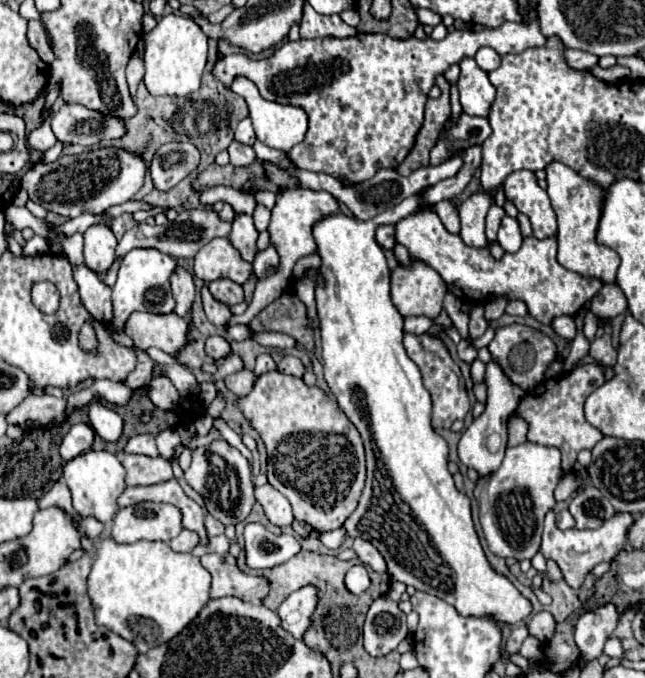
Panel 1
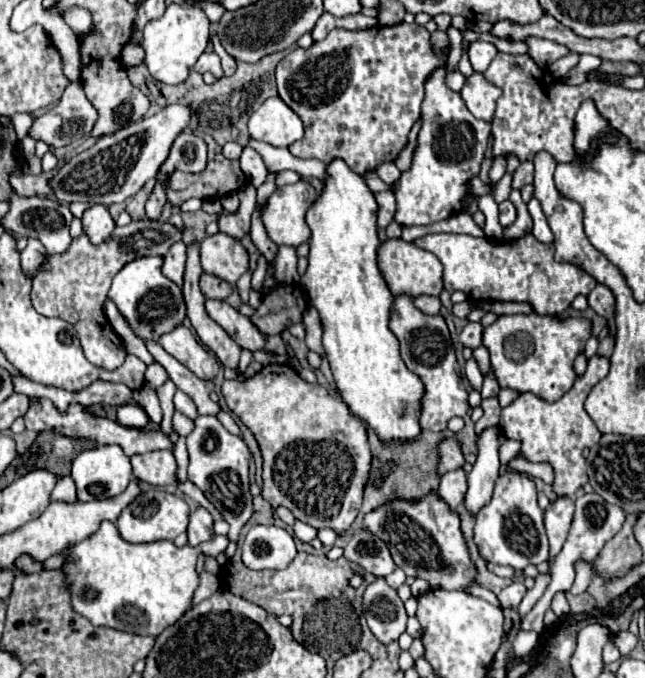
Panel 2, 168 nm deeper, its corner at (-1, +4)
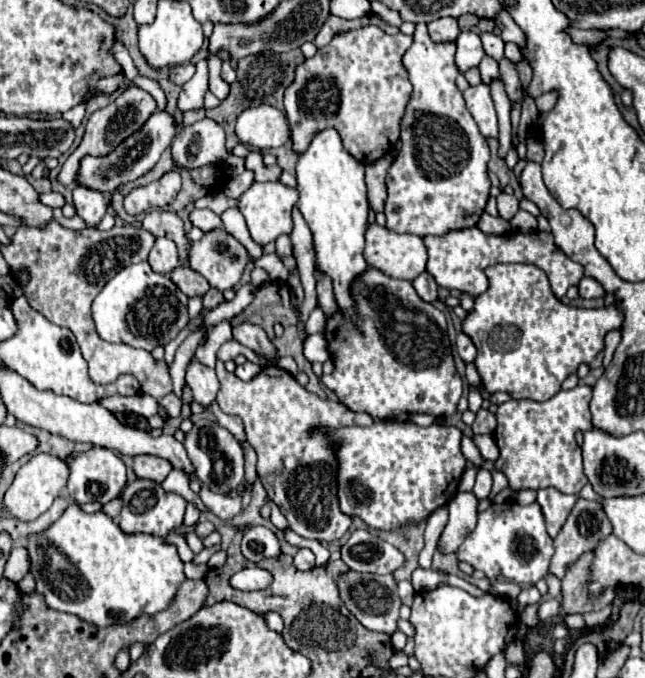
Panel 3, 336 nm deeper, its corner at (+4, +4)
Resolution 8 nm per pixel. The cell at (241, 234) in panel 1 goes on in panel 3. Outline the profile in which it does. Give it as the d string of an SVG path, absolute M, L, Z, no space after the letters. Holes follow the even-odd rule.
M195 208L195 210L191 212L189 220L193 222L193 226L201 228L203 232L211 232L211 230L223 226L221 218L219 218L215 212L211 212L211 210L197 210L197 208Z

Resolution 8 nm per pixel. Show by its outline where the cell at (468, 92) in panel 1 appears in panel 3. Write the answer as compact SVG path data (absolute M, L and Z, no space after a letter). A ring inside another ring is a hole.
M479 84L479 86L469 86L463 92L463 98L467 102L467 110L473 116L473 120L477 122L481 134L485 138L495 136L497 138L497 116L495 116L495 108L493 108L493 98L489 92L487 84Z

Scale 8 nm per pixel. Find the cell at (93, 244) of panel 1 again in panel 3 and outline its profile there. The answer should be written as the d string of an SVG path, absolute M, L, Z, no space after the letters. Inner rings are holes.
M77 186L73 190L73 206L77 210L77 216L83 218L87 226L97 226L103 220L107 204L109 200L101 192L83 186Z

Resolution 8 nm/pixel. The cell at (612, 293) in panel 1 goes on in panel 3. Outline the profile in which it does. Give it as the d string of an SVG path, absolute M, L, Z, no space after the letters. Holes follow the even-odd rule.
M583 278L581 282L579 282L579 296L581 298L603 298L605 296L605 290L603 290L603 286L597 282L597 280L593 280L593 278Z

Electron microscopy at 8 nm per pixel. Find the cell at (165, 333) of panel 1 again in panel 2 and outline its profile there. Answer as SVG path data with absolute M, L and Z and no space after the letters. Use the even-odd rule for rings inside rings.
M186 326L174 328L174 332L168 332L158 342L168 354L172 354L178 362L192 370L200 380L216 378L220 364L216 364L216 358L206 348L202 348L202 344Z

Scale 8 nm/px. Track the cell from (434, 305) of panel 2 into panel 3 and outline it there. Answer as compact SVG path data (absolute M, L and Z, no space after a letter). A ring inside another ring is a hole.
M427 272L419 274L419 276L413 280L413 288L415 288L417 294L421 296L421 300L425 300L425 302L429 302L429 304L433 304L433 302L437 300L437 284L435 284L435 280L433 280Z

